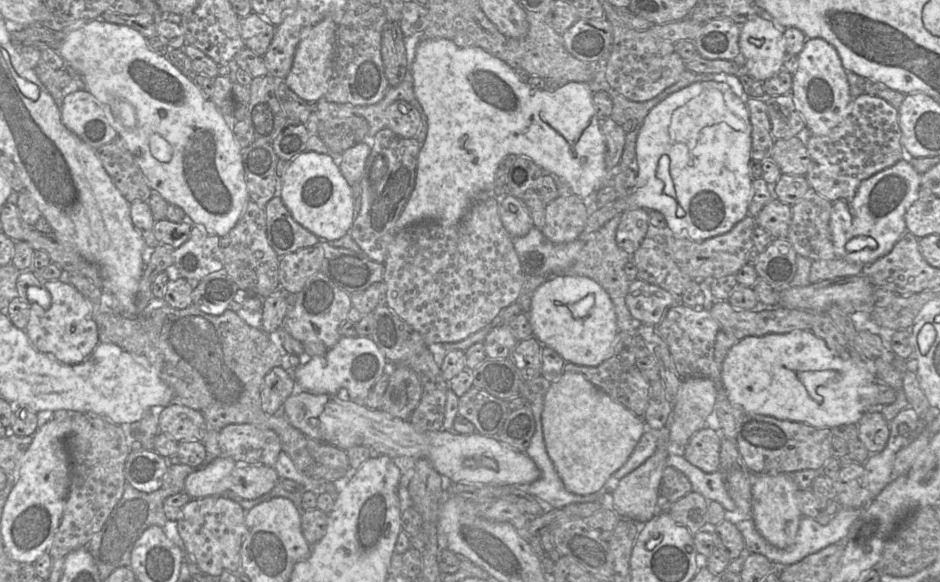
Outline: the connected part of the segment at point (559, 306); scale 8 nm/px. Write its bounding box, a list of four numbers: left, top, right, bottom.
[527,274,618,366]

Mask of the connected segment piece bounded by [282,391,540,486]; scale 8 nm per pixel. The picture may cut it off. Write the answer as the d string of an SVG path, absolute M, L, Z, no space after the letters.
M303 391L298 395L290 395L282 406L291 425L308 438L335 445L345 451L352 446L365 445L373 453L385 454L391 458L427 458L448 483L525 486L540 477L539 468L525 452L512 448L497 437L478 432L463 435L444 429L419 431L408 419L392 416L382 409L371 409L354 401L342 400L334 394Z

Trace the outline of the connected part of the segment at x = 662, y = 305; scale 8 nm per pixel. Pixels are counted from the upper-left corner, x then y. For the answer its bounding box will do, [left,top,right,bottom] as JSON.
[626,279,681,326]

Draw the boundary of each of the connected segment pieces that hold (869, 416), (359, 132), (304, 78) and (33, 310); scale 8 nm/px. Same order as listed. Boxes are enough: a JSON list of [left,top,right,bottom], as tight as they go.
[[857,410,889,455],[318,115,368,154],[284,17,337,103],[25,281,100,365]]

